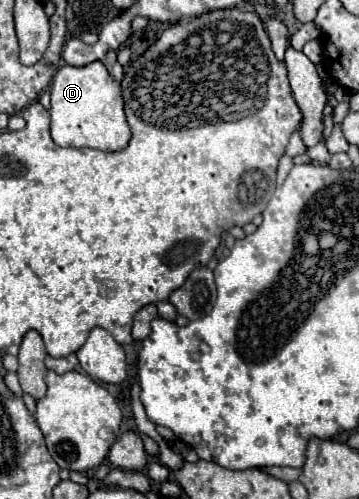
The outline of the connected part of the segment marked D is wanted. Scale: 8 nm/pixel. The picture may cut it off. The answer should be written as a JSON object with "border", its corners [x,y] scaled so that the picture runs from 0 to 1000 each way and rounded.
{"border":[[[256,124],[245,132],[173,132],[139,176],[145,216],[139,216],[139,265],[162,293],[195,297],[262,297],[284,305],[345,301],[368,277],[362,253],[345,232],[345,204],[334,184],[334,164],[323,164],[284,124]]]}

